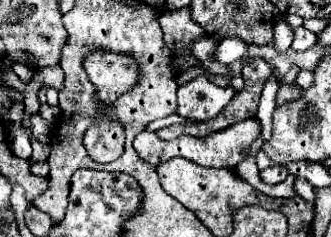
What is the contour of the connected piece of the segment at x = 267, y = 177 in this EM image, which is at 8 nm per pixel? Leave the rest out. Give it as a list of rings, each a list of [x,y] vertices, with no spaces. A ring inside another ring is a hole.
[[[267,167],[267,169],[261,169],[259,171],[259,177],[269,183],[269,185],[275,185],[275,183],[281,183],[287,175],[283,171],[279,171],[279,167]]]

